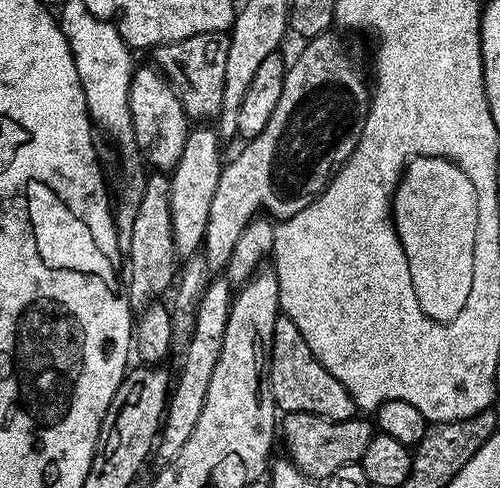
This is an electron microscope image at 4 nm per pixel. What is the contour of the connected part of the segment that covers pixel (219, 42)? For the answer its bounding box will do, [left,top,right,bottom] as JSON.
[155,33,230,123]

